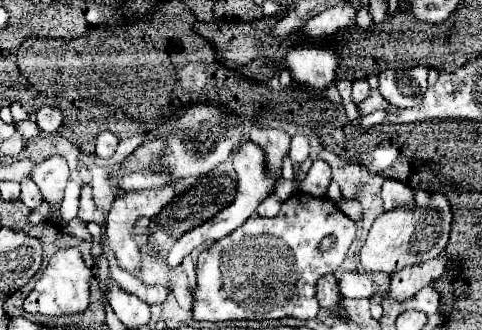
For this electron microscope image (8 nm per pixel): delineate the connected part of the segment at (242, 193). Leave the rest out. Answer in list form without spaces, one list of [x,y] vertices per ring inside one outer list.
[[[247,140],[247,142],[243,142],[237,150],[235,150],[235,154],[233,154],[233,162],[235,162],[235,172],[237,172],[237,196],[235,196],[235,202],[231,204],[231,206],[227,206],[227,208],[223,208],[221,212],[217,212],[211,220],[207,220],[205,224],[201,224],[201,226],[197,226],[197,228],[193,228],[193,230],[189,230],[189,232],[185,232],[175,244],[173,244],[173,248],[169,250],[169,264],[171,266],[177,266],[177,264],[181,264],[181,260],[193,250],[193,248],[197,248],[199,244],[203,244],[203,242],[215,242],[215,240],[219,240],[219,238],[223,238],[223,236],[227,236],[227,234],[231,234],[233,230],[237,230],[255,210],[257,210],[257,206],[267,198],[267,196],[271,196],[273,192],[275,192],[275,184],[277,184],[277,180],[273,180],[273,178],[267,178],[267,164],[265,164],[265,150],[261,148],[261,146],[257,146],[255,142],[251,142],[251,140]]]

